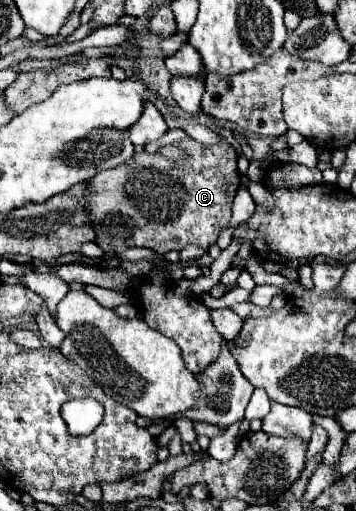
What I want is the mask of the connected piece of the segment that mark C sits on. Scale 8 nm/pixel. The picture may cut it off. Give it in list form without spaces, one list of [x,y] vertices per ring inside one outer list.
[[[191,137],[181,141],[187,151],[187,159],[183,161],[167,161],[161,155],[147,155],[145,167],[135,167],[133,161],[121,163],[113,169],[97,173],[89,181],[89,211],[91,225],[97,233],[97,245],[107,253],[121,253],[129,247],[149,247],[157,253],[181,251],[187,245],[197,245],[201,249],[209,249],[219,233],[231,225],[231,205],[239,187],[237,175],[237,153],[229,143],[203,145]]]

